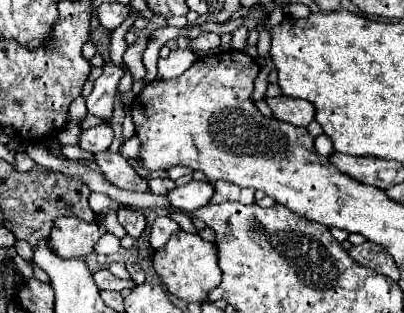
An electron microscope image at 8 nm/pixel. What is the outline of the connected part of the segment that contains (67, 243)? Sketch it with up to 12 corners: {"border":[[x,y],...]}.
{"border":[[59,217],[49,235],[65,259],[87,257],[105,225]]}

